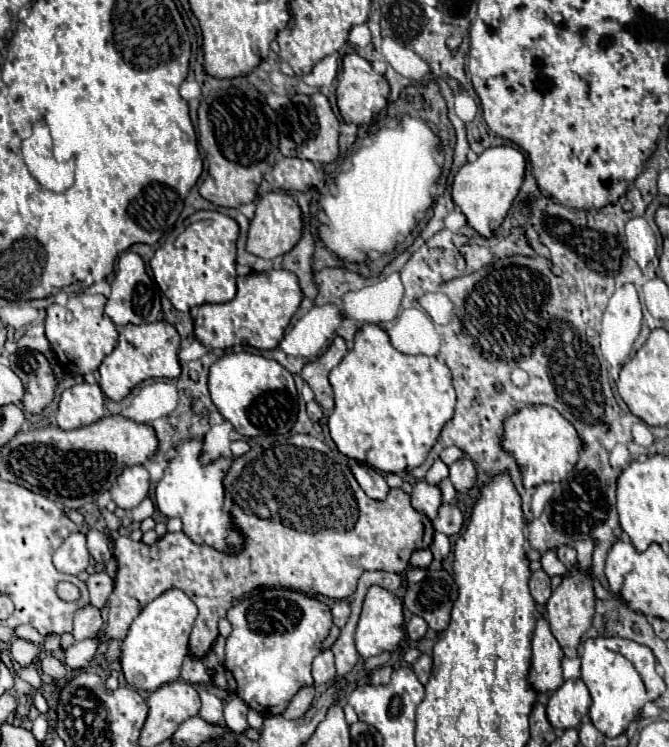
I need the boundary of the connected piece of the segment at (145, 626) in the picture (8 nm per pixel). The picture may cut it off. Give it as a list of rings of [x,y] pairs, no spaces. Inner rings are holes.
[[[178,588],[166,590],[152,600],[132,622],[126,640],[122,642],[122,672],[126,682],[136,690],[154,692],[162,684],[168,684],[180,676],[184,658],[188,656],[188,636],[198,616],[196,604]]]

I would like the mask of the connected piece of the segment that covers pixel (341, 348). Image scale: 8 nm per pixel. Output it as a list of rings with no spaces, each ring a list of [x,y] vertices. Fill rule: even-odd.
[[[336,336],[334,342],[330,344],[330,348],[322,356],[318,356],[314,362],[304,364],[304,368],[302,368],[302,378],[310,384],[310,388],[314,392],[314,400],[318,402],[318,406],[322,410],[334,408],[334,394],[332,394],[332,386],[328,382],[328,374],[344,358],[346,352],[348,352],[348,348],[346,348],[344,338]]]

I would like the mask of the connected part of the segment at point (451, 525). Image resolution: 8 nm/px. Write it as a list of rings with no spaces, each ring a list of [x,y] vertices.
[[[442,504],[438,516],[432,524],[434,524],[436,532],[442,532],[446,536],[456,536],[462,528],[462,522],[464,522],[464,518],[462,518],[462,512],[458,510],[458,506]]]

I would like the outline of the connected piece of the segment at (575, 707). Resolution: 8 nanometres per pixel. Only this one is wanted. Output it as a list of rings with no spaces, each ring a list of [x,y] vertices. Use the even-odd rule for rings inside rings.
[[[566,680],[548,700],[546,712],[554,728],[576,728],[582,716],[590,710],[590,694],[586,684],[578,680]]]

